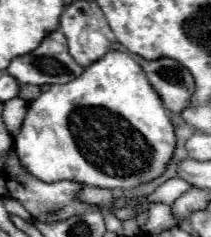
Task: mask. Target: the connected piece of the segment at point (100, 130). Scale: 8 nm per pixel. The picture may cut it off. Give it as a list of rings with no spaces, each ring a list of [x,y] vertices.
[[[110,50],[100,62],[84,70],[76,82],[52,84],[34,102],[16,136],[16,154],[22,166],[42,182],[74,180],[84,186],[130,190],[160,178],[170,164],[176,150],[176,134],[170,114],[166,112],[160,96],[148,82],[140,64],[126,52]]]

